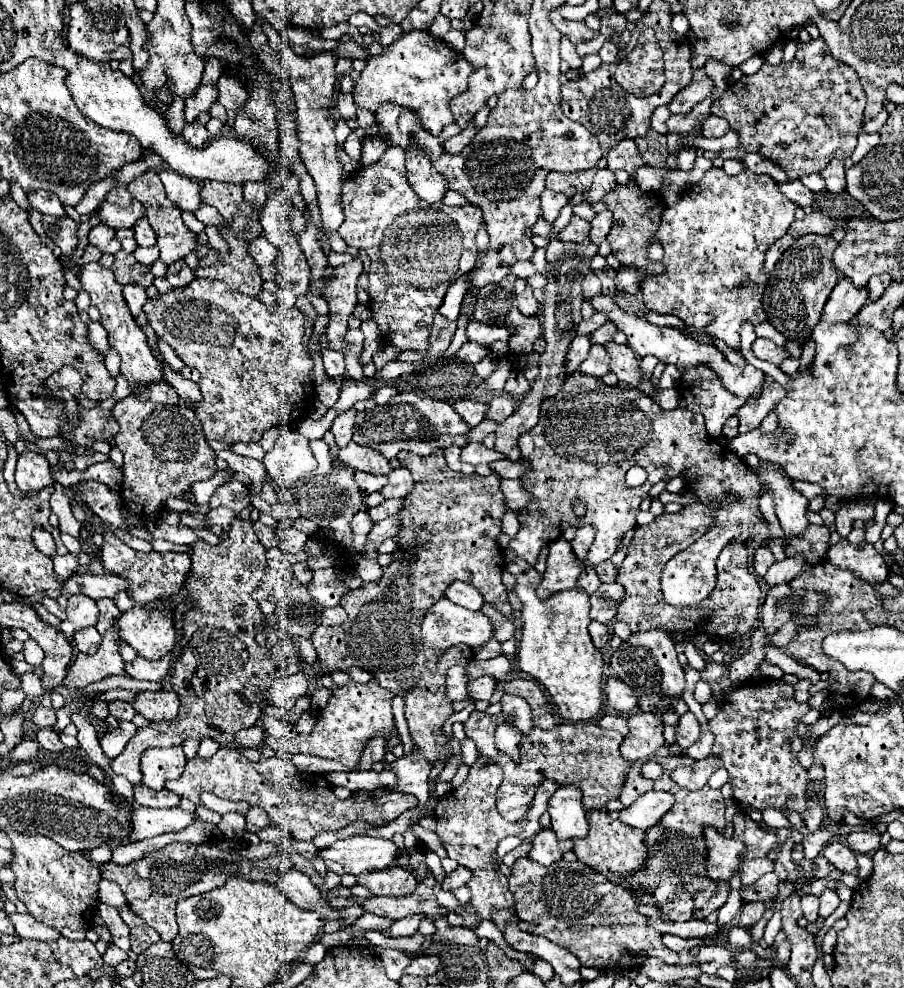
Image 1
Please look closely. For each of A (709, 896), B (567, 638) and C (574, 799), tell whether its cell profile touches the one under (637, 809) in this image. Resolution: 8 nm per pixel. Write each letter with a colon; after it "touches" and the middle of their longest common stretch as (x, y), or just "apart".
A: touches (655, 791)
B: apart
C: apart

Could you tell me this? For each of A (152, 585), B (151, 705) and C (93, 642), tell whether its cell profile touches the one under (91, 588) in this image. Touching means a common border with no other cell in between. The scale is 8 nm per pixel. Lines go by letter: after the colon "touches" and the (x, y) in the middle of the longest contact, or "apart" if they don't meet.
A: touches (120, 577)
B: apart
C: apart

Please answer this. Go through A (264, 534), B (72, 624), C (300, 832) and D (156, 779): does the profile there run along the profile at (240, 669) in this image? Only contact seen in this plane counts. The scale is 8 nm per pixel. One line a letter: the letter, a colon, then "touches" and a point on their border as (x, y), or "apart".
A: touches (256, 535)
B: apart
C: touches (227, 747)
D: touches (150, 748)

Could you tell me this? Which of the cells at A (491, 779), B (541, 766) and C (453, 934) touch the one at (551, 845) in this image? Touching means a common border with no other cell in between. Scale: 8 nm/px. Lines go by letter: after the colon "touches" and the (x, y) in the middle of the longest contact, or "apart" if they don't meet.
A: touches (536, 833)
B: apart
C: apart

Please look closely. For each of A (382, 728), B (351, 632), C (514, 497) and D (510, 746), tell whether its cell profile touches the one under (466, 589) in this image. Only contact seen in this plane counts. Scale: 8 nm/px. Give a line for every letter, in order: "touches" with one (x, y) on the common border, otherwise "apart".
A: apart
B: touches (468, 583)
C: apart
D: apart

